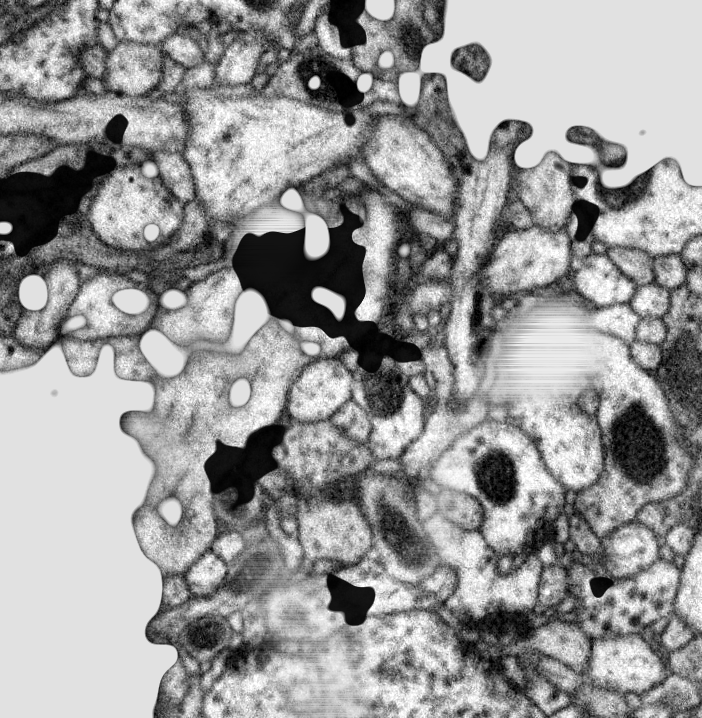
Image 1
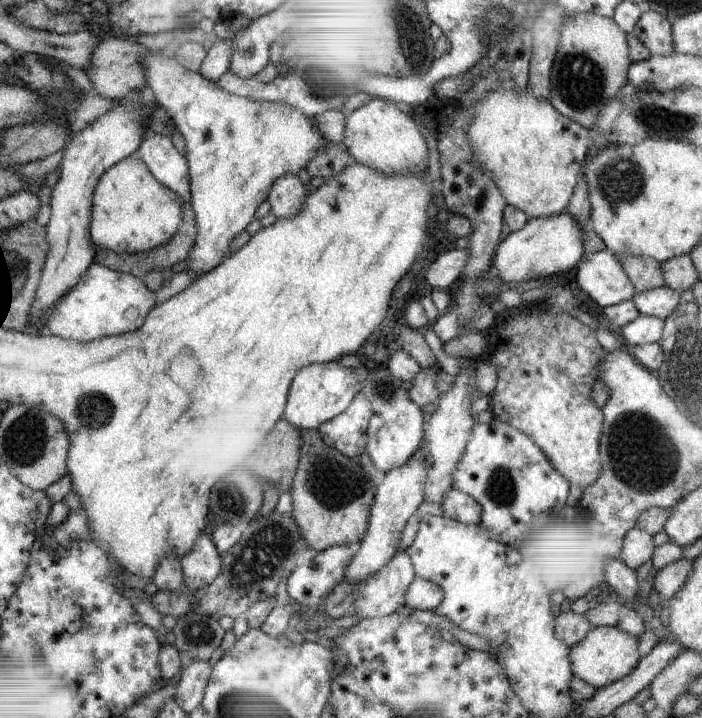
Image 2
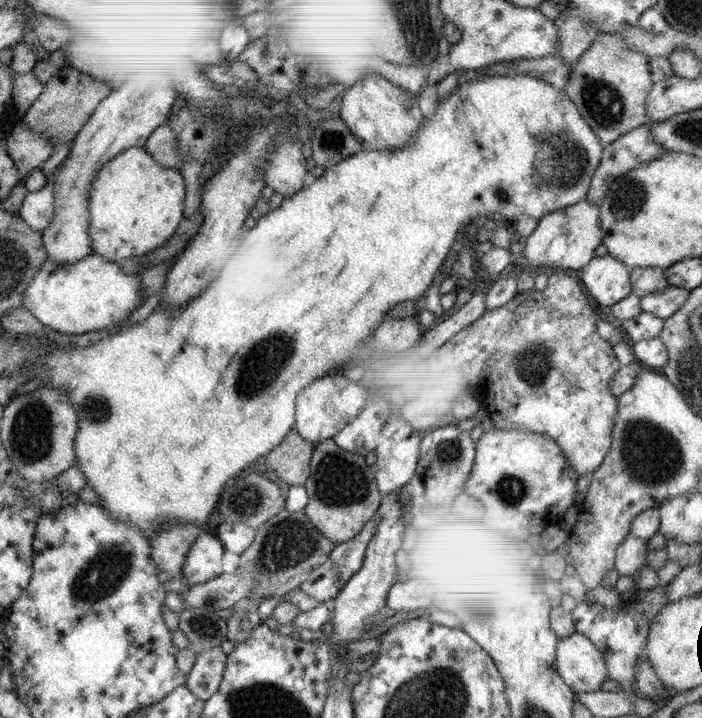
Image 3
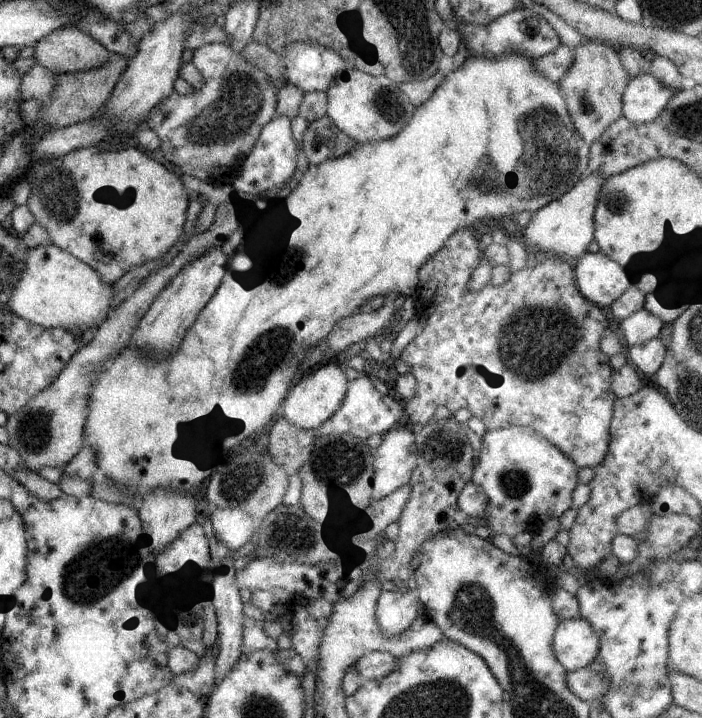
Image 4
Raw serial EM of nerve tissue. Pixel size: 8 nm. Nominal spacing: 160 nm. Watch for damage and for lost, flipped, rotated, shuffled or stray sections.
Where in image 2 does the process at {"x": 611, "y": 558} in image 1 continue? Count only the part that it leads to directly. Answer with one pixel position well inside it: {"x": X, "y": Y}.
{"x": 638, "y": 547}

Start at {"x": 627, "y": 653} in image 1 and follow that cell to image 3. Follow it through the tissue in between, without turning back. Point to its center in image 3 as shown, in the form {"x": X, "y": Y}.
{"x": 581, "y": 665}

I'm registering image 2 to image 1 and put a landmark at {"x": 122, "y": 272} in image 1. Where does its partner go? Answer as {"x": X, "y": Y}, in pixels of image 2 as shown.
{"x": 122, "y": 272}

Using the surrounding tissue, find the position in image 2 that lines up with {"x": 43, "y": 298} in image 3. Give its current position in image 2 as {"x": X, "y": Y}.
{"x": 45, "y": 306}

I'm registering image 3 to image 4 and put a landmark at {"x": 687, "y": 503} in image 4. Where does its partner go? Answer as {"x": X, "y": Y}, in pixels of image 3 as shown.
{"x": 688, "y": 503}

